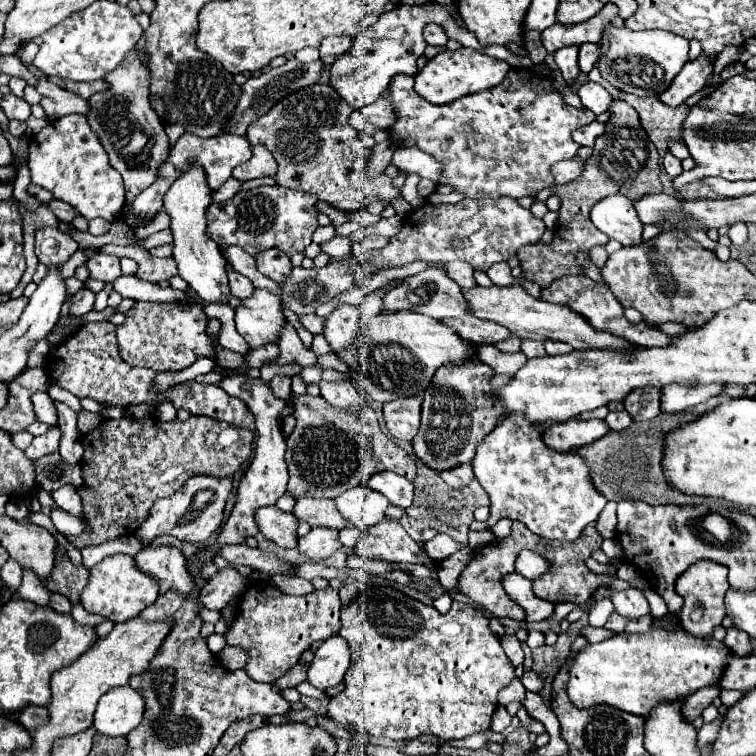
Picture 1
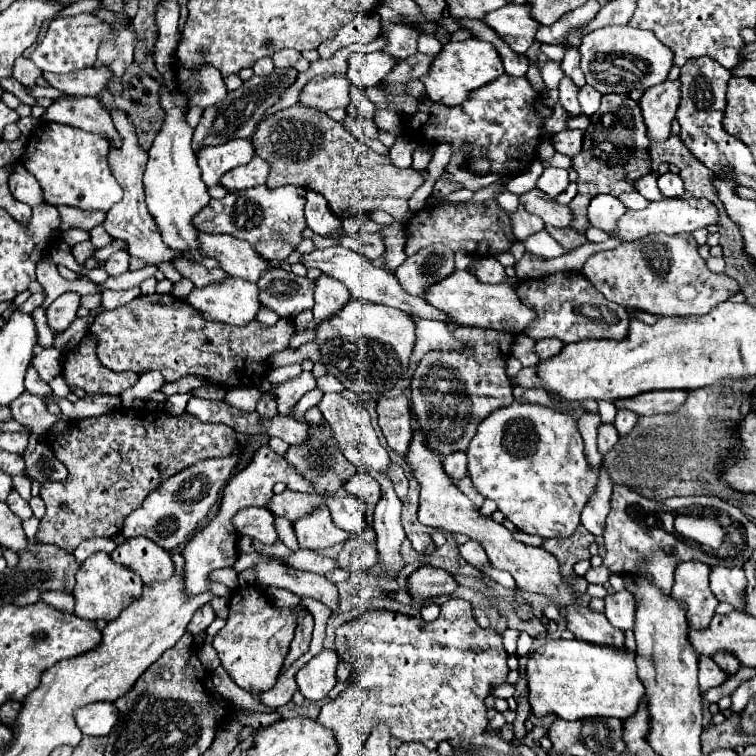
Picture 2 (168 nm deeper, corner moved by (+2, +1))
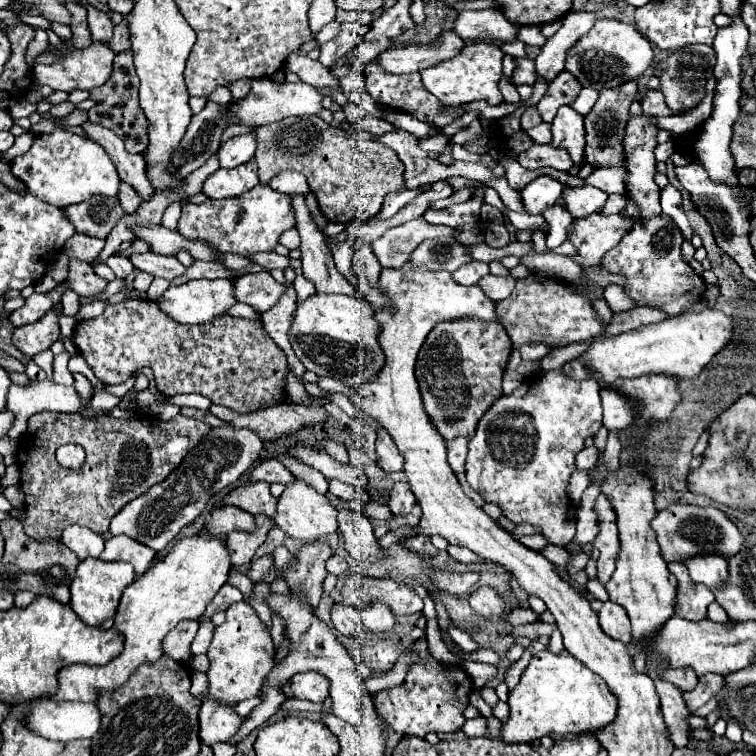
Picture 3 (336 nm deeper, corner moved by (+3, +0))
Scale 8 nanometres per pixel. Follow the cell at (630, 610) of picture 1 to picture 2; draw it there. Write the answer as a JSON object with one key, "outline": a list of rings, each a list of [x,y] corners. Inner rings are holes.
{"outline":[[[627,590],[611,592],[605,596],[605,616],[611,626],[619,630],[631,630],[635,622],[635,600]]]}

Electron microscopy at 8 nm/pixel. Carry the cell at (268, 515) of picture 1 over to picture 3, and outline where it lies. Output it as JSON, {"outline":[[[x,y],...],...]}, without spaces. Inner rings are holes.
{"outline":[[[234,505],[214,509],[212,519],[208,521],[208,531],[212,531],[214,535],[228,535],[232,531],[252,533],[254,529],[256,529],[256,517]]]}

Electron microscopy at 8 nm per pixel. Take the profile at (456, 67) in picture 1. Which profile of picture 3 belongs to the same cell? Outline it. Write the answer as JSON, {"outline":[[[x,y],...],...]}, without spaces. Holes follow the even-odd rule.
{"outline":[[[466,43],[454,59],[446,59],[434,67],[428,67],[420,75],[426,89],[446,105],[458,107],[480,99],[488,101],[490,105],[500,105],[504,101],[498,91],[498,81],[502,77],[502,57],[504,53],[494,43]]]}

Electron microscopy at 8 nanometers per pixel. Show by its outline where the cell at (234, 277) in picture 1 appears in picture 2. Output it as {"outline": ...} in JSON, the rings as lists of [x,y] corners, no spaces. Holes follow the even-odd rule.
{"outline":[[[175,258],[175,260],[171,260],[171,264],[179,270],[179,274],[181,274],[183,278],[191,280],[195,286],[207,286],[207,284],[221,282],[221,280],[225,280],[225,278],[227,278],[227,274],[225,274],[221,268],[207,270],[205,266],[185,262],[185,258]]]}

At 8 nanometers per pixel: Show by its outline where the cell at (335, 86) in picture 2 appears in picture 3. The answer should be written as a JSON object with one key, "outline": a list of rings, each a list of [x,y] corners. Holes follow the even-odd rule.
{"outline":[[[268,77],[252,79],[252,91],[244,99],[236,101],[232,107],[232,113],[236,115],[236,123],[246,123],[250,127],[274,123],[290,115],[316,115],[320,111],[322,111],[322,93],[316,87],[302,83],[302,81],[278,85],[270,81]]]}

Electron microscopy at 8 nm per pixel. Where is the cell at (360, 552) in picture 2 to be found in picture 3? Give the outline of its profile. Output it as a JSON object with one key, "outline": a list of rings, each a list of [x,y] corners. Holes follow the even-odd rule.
{"outline":[[[332,555],[326,563],[326,569],[328,573],[334,573],[334,575],[344,575],[348,571],[348,561],[344,557],[338,557],[338,555]]]}

